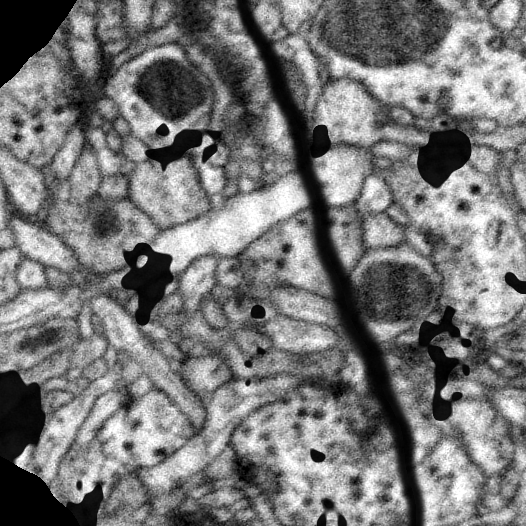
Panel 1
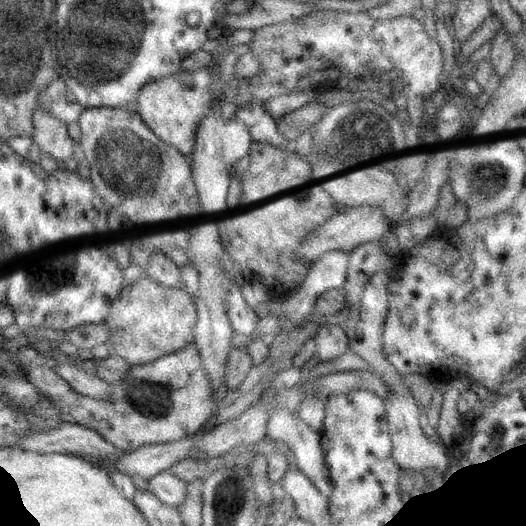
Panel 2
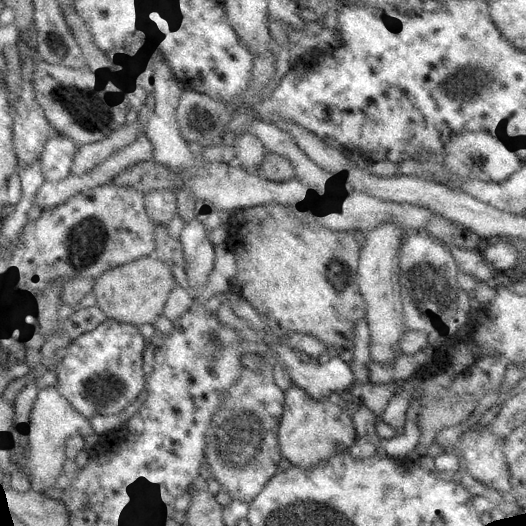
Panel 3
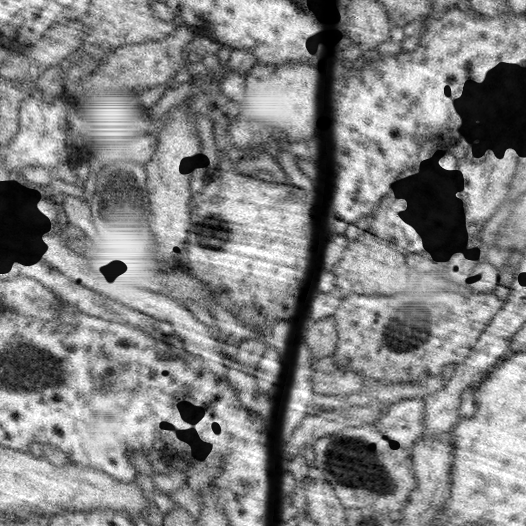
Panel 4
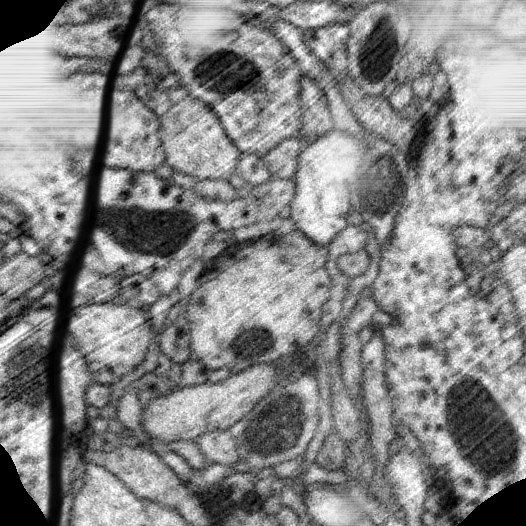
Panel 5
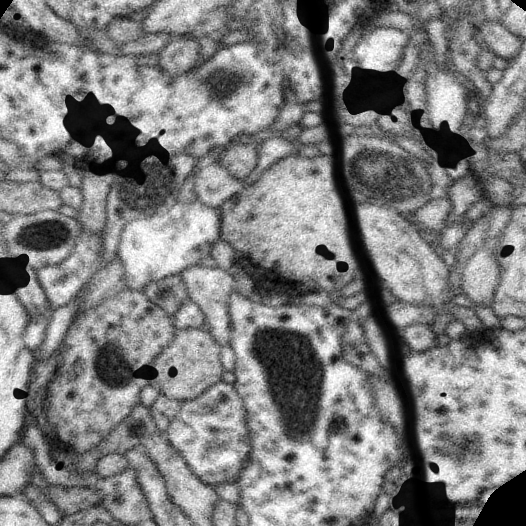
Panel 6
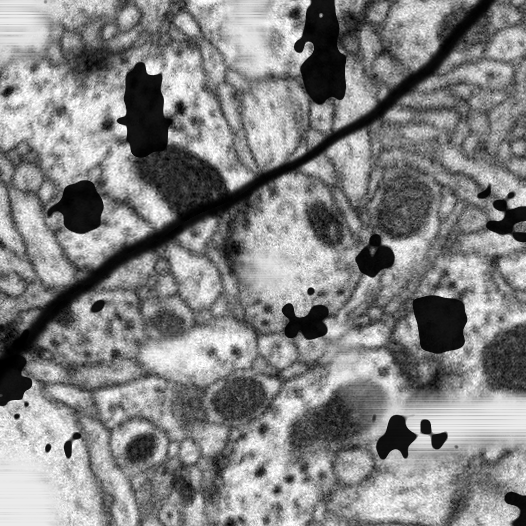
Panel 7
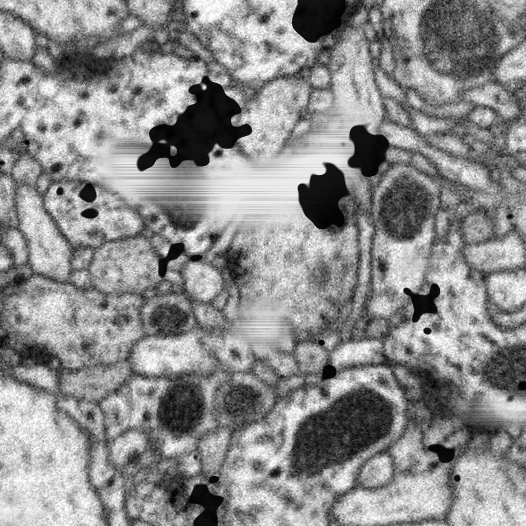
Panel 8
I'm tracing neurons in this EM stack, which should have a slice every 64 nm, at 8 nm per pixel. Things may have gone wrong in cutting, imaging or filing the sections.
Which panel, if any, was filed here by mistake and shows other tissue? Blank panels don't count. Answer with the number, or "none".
none

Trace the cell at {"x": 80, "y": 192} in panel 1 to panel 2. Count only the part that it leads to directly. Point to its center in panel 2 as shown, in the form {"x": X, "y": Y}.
{"x": 83, "y": 384}

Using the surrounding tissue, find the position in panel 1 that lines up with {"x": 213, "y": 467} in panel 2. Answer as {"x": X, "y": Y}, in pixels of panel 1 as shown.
{"x": 76, "y": 310}

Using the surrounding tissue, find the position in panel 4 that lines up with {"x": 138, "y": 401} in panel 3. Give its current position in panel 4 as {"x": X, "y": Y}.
{"x": 400, "y": 170}

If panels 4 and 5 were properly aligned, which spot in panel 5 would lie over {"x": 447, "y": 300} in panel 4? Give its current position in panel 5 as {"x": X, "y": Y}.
{"x": 176, "y": 53}

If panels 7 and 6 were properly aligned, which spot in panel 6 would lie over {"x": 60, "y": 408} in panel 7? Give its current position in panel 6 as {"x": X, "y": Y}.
{"x": 25, "y": 317}

